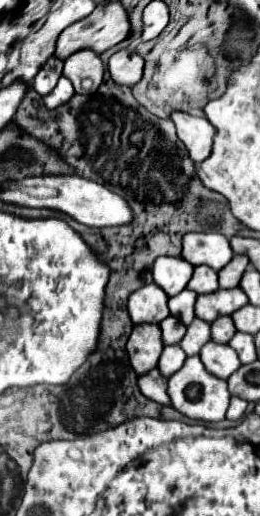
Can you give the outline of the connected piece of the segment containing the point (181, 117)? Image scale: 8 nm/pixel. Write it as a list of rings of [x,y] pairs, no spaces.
[[[173,112],[171,120],[177,126],[177,136],[185,144],[191,160],[201,164],[213,146],[213,124],[205,116],[191,116],[187,112]]]

